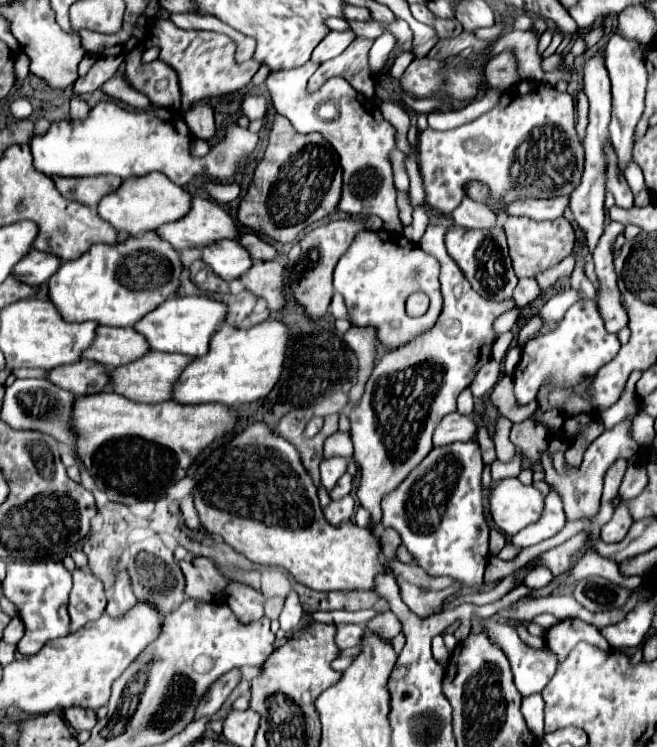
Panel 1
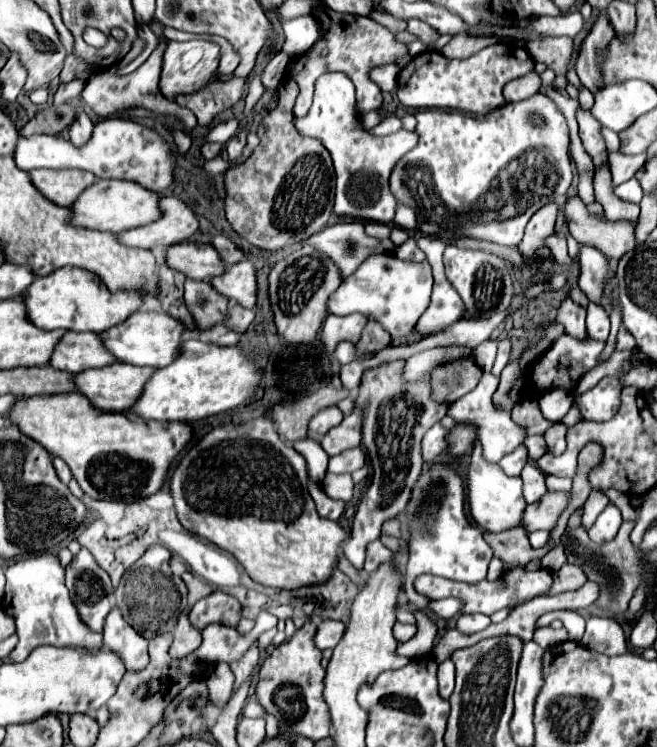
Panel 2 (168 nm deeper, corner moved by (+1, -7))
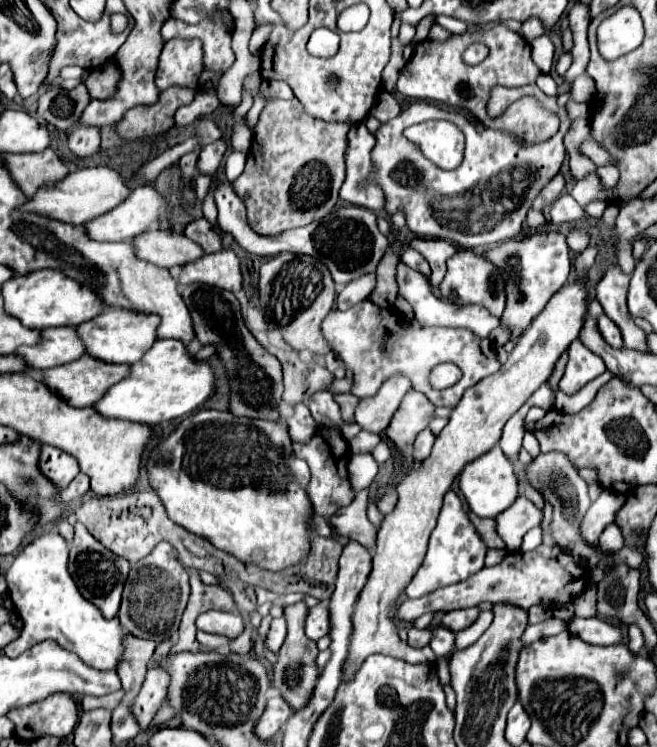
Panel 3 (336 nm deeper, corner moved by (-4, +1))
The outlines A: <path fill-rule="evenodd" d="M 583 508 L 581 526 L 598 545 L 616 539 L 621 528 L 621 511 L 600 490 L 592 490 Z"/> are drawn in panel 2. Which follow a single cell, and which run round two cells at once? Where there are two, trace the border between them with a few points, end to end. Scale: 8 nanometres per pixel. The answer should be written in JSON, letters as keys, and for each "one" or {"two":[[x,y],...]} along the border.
{"A":{"two":[[610,503],[596,517],[587,531]]}}

